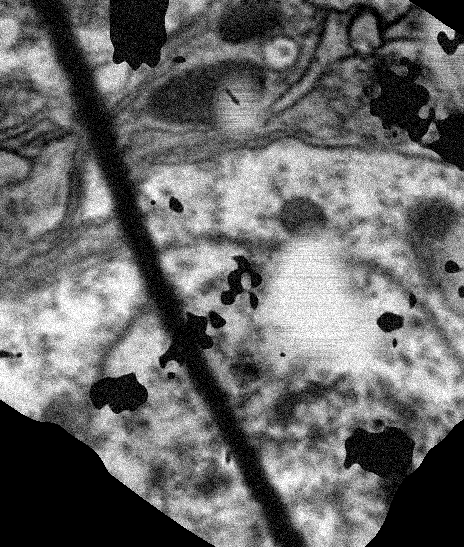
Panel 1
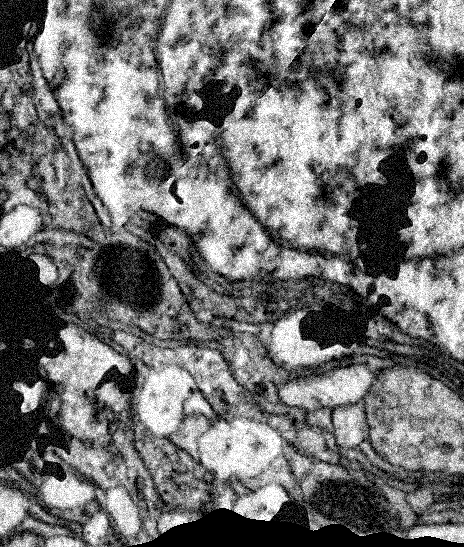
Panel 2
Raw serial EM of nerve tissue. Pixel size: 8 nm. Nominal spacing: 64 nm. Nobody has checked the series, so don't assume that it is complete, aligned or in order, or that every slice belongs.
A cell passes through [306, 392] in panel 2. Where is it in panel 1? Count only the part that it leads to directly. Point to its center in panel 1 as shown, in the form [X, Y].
[34, 206]

